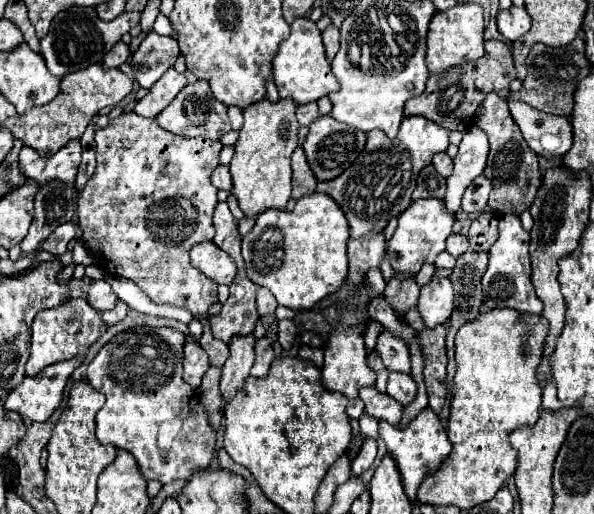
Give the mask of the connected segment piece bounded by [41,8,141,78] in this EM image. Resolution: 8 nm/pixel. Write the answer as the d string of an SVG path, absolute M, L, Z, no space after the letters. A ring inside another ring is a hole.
M71 8L57 14L49 34L41 40L43 58L47 62L49 72L55 74L57 78L63 78L69 72L77 72L87 68L89 64L101 62L105 52L109 52L109 48L117 44L123 34L127 34L133 26L139 24L139 18L141 12L123 12L115 20L105 22L95 14L95 8Z

